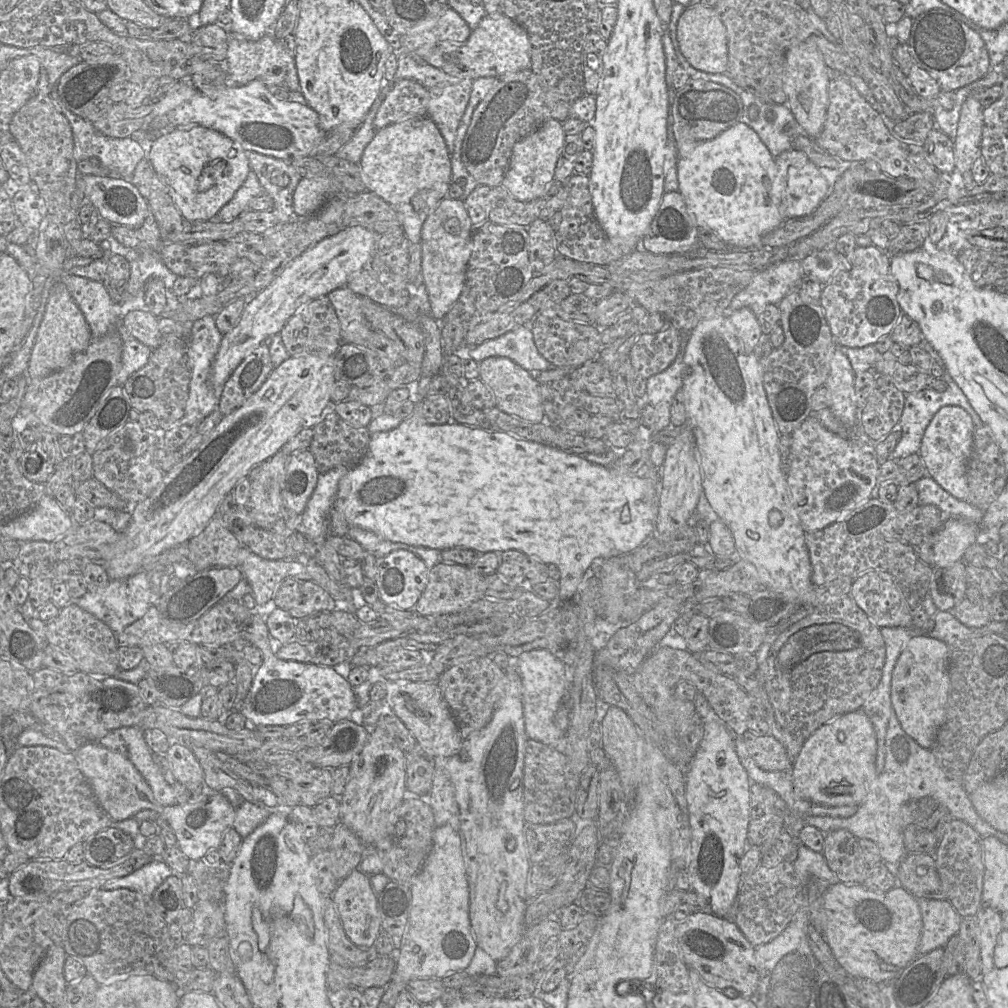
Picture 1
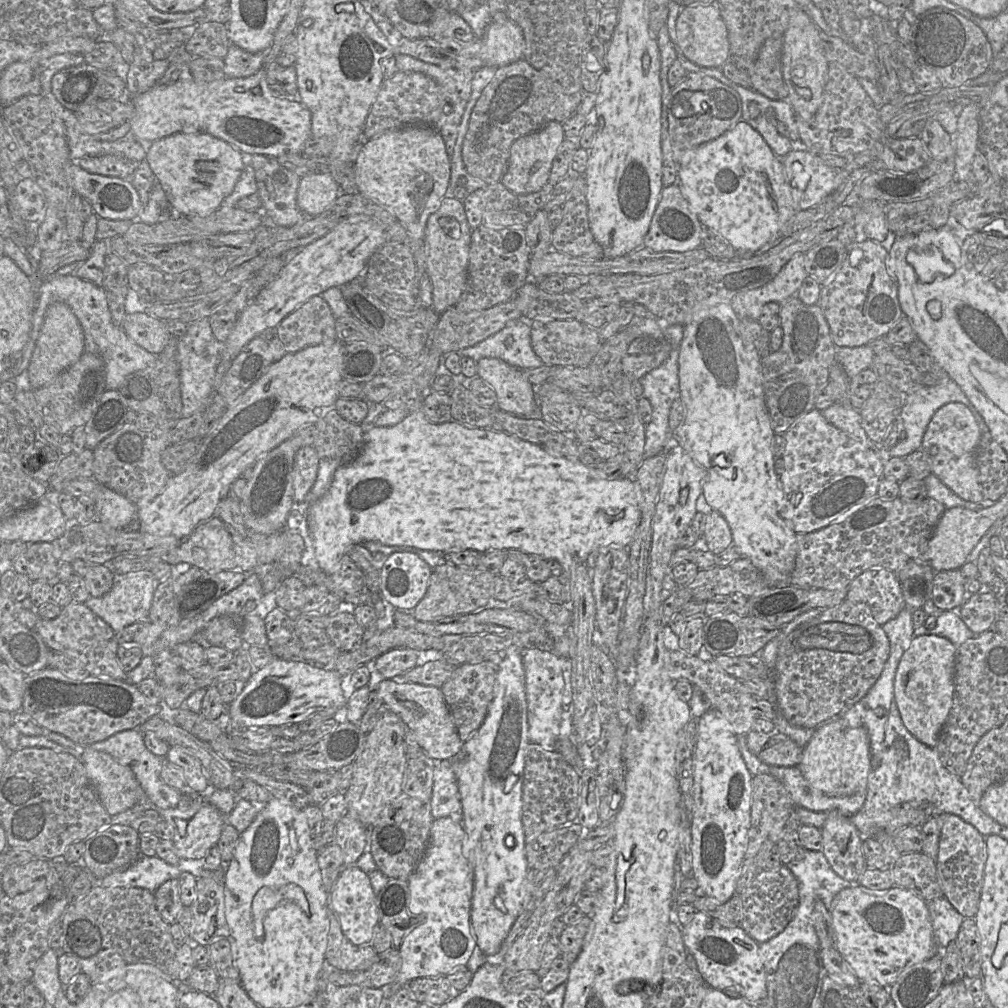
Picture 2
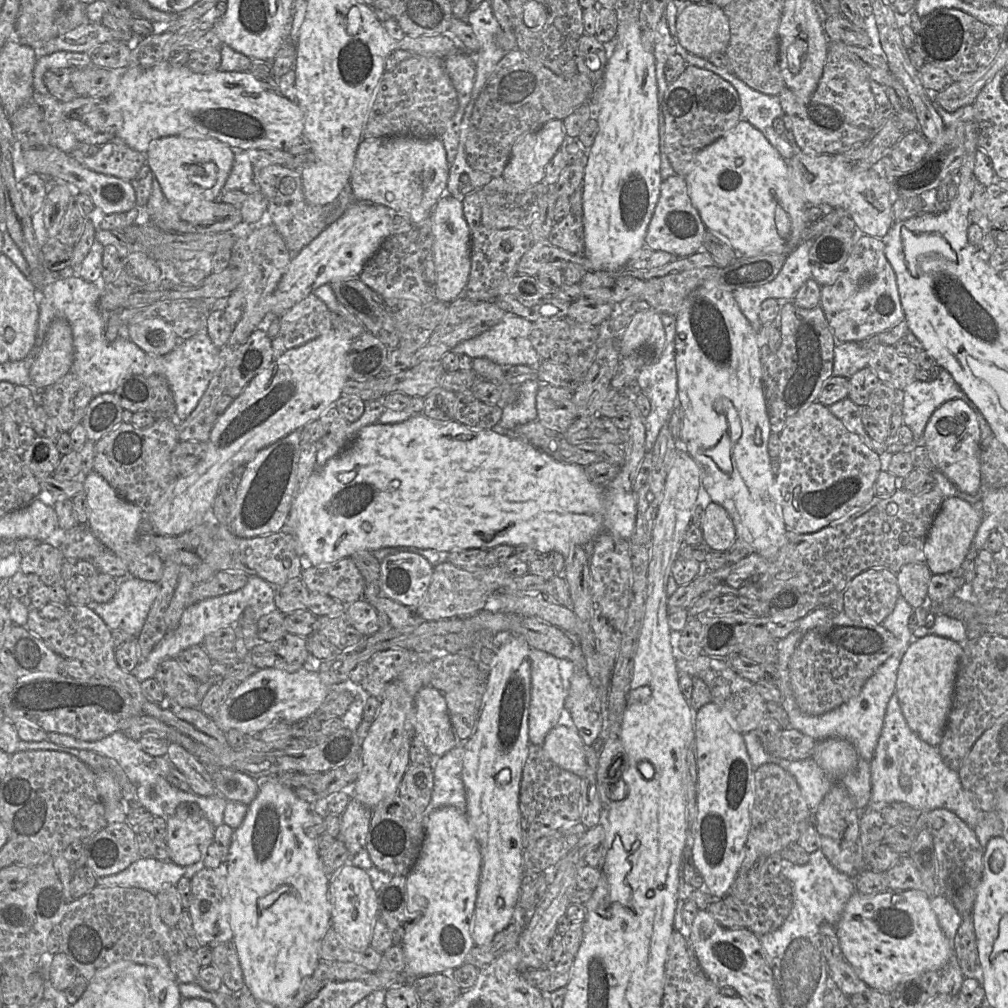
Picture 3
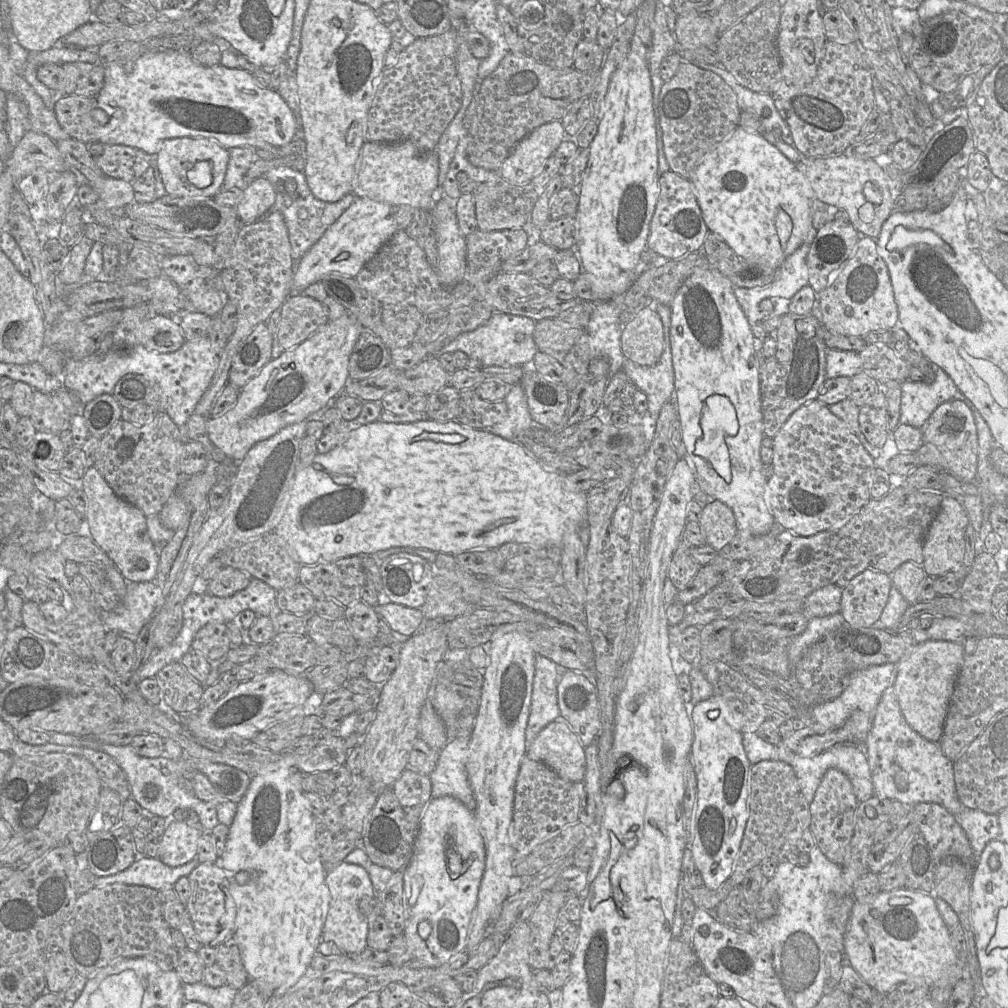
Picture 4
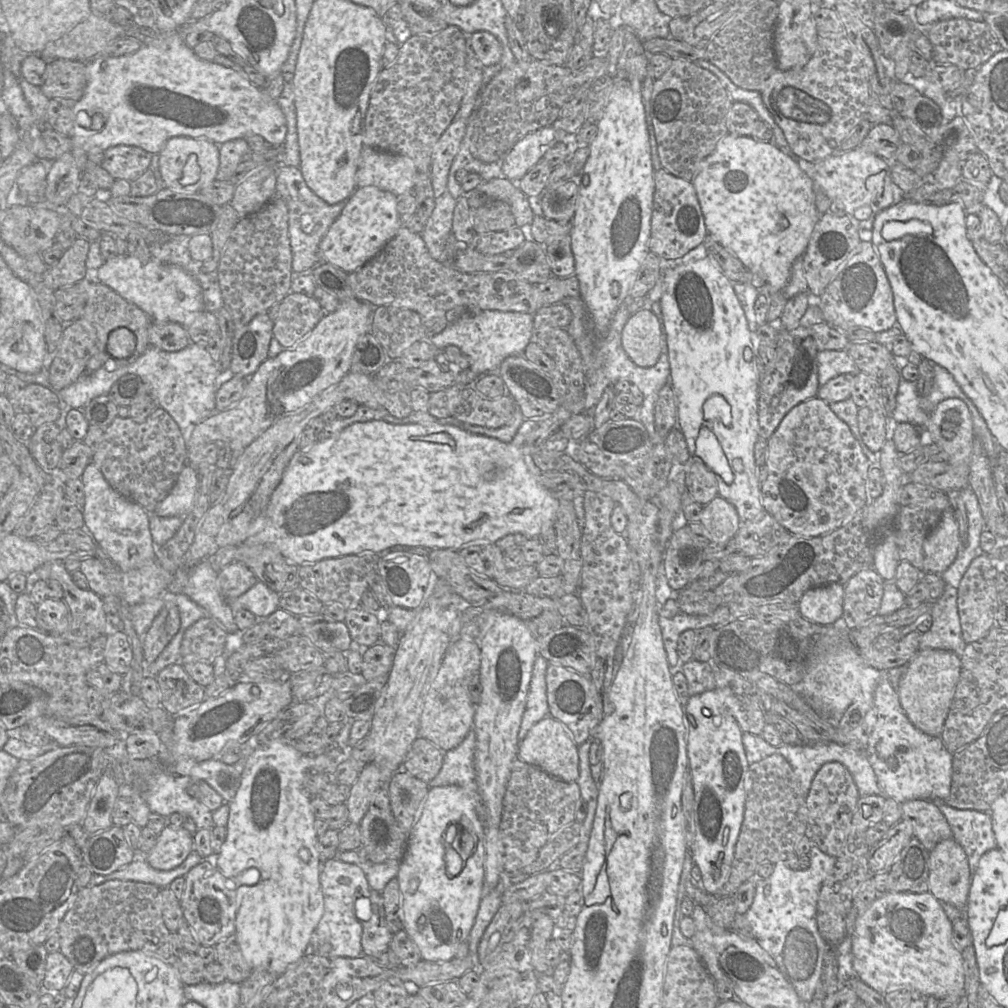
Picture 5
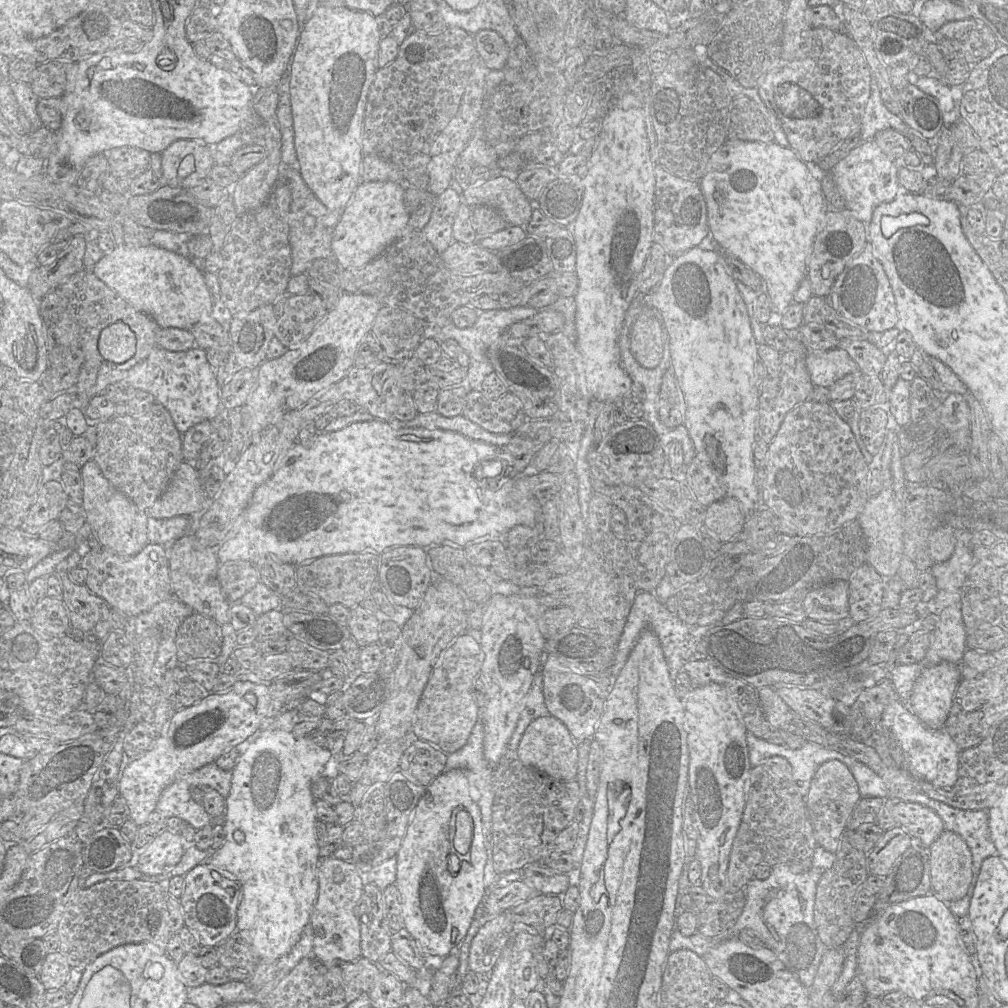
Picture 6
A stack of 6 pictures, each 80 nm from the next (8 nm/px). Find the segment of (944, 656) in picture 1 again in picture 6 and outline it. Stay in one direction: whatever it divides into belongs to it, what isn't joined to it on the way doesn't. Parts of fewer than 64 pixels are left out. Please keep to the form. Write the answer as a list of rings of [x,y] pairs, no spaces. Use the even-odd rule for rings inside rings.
[[[927,665],[914,684],[907,707],[930,729],[942,729],[960,679],[958,665]]]

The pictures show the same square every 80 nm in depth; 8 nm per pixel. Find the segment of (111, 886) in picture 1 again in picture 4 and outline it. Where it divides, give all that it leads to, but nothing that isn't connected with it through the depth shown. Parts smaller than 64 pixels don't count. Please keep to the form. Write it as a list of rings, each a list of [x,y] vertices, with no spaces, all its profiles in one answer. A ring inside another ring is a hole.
[[[139,855],[127,869],[110,876],[97,877],[95,887],[120,883],[146,886],[160,892],[173,888],[180,877],[187,877],[198,864],[200,862],[197,855],[188,863],[178,867],[170,867],[158,858]]]

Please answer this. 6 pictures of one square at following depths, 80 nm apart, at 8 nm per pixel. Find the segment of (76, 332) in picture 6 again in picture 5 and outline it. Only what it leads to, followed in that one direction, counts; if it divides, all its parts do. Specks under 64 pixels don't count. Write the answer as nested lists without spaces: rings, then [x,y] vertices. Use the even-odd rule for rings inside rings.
[[[86,277],[80,282],[85,286],[86,306],[80,319],[88,321],[96,330],[97,351],[104,354],[104,365],[108,371],[114,371],[118,367],[128,366],[135,362],[150,346],[149,329],[153,320],[140,308],[124,299],[121,295],[101,283],[96,277]],[[124,327],[129,329],[136,337],[136,348],[134,353],[123,359],[113,358],[106,350],[109,334],[116,328]]]

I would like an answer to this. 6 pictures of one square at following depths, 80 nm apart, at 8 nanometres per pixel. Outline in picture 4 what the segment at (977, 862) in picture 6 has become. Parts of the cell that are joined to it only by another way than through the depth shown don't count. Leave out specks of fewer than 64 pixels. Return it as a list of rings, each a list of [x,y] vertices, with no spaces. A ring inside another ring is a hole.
[[[963,809],[955,819],[965,832],[977,863],[983,850],[992,840],[1000,840],[998,814],[988,814],[974,809]]]

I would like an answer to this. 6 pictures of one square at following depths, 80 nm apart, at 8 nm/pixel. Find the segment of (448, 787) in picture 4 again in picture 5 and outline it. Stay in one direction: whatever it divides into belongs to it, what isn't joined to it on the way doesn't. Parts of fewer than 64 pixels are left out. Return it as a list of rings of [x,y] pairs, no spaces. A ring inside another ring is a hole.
[[[471,729],[455,748],[444,752],[443,764],[438,774],[428,783],[429,787],[458,785],[474,800],[475,809],[484,827],[485,808],[480,800],[474,768],[476,734]]]

